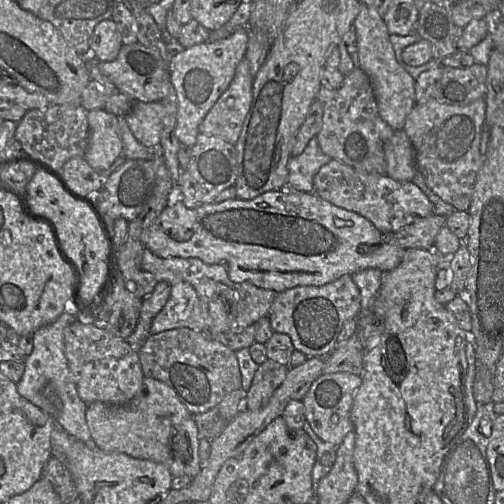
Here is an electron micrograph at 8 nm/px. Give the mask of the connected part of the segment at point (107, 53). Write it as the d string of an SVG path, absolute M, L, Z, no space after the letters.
M112 18L99 22L90 38L91 54L101 62L114 61L123 46L116 23Z

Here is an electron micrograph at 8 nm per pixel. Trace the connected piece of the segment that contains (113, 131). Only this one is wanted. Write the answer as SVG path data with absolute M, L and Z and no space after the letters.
M103 109L87 113L89 138L84 159L96 171L107 170L123 154L118 116Z

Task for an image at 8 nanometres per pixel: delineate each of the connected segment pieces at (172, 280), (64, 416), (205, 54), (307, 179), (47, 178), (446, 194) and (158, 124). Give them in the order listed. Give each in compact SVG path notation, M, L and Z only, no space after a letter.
M145 248L141 258L141 269L153 274L157 282L165 281L171 286L171 294L167 303L152 320L150 328L152 335L183 327L197 332L207 331L209 327L209 301L214 294L216 283L222 283L236 289L234 284L229 279L227 268L224 264L205 264L198 258L161 258L157 257L149 249Z
M65 310L56 320L33 333L33 351L24 360L25 371L17 383L17 390L24 398L54 417L66 432L89 447L97 447L92 440L86 421L87 405L79 396L74 375L65 355L64 329L78 319L86 319L81 313Z
M238 28L229 37L196 44L170 60L170 79L178 100L175 135L181 144L195 145L203 119L229 87L239 62L245 57L248 43L247 28Z
M312 138L300 155L290 158L287 186L284 190L312 193L314 176L330 160L319 147L317 138Z
M40 169L35 170L27 187L23 189L25 206L32 216L47 220L54 226L63 249L80 271L81 297L85 301L91 301L106 275L108 244L105 235L95 214L86 203L71 197L52 175Z
M485 97L464 107L430 99L414 106L402 129L414 147L417 173L435 194L453 205L456 211L468 212L477 175L484 162L480 147L486 108Z
M135 102L125 118L134 137L148 149L157 150L164 116L165 109L161 102Z

